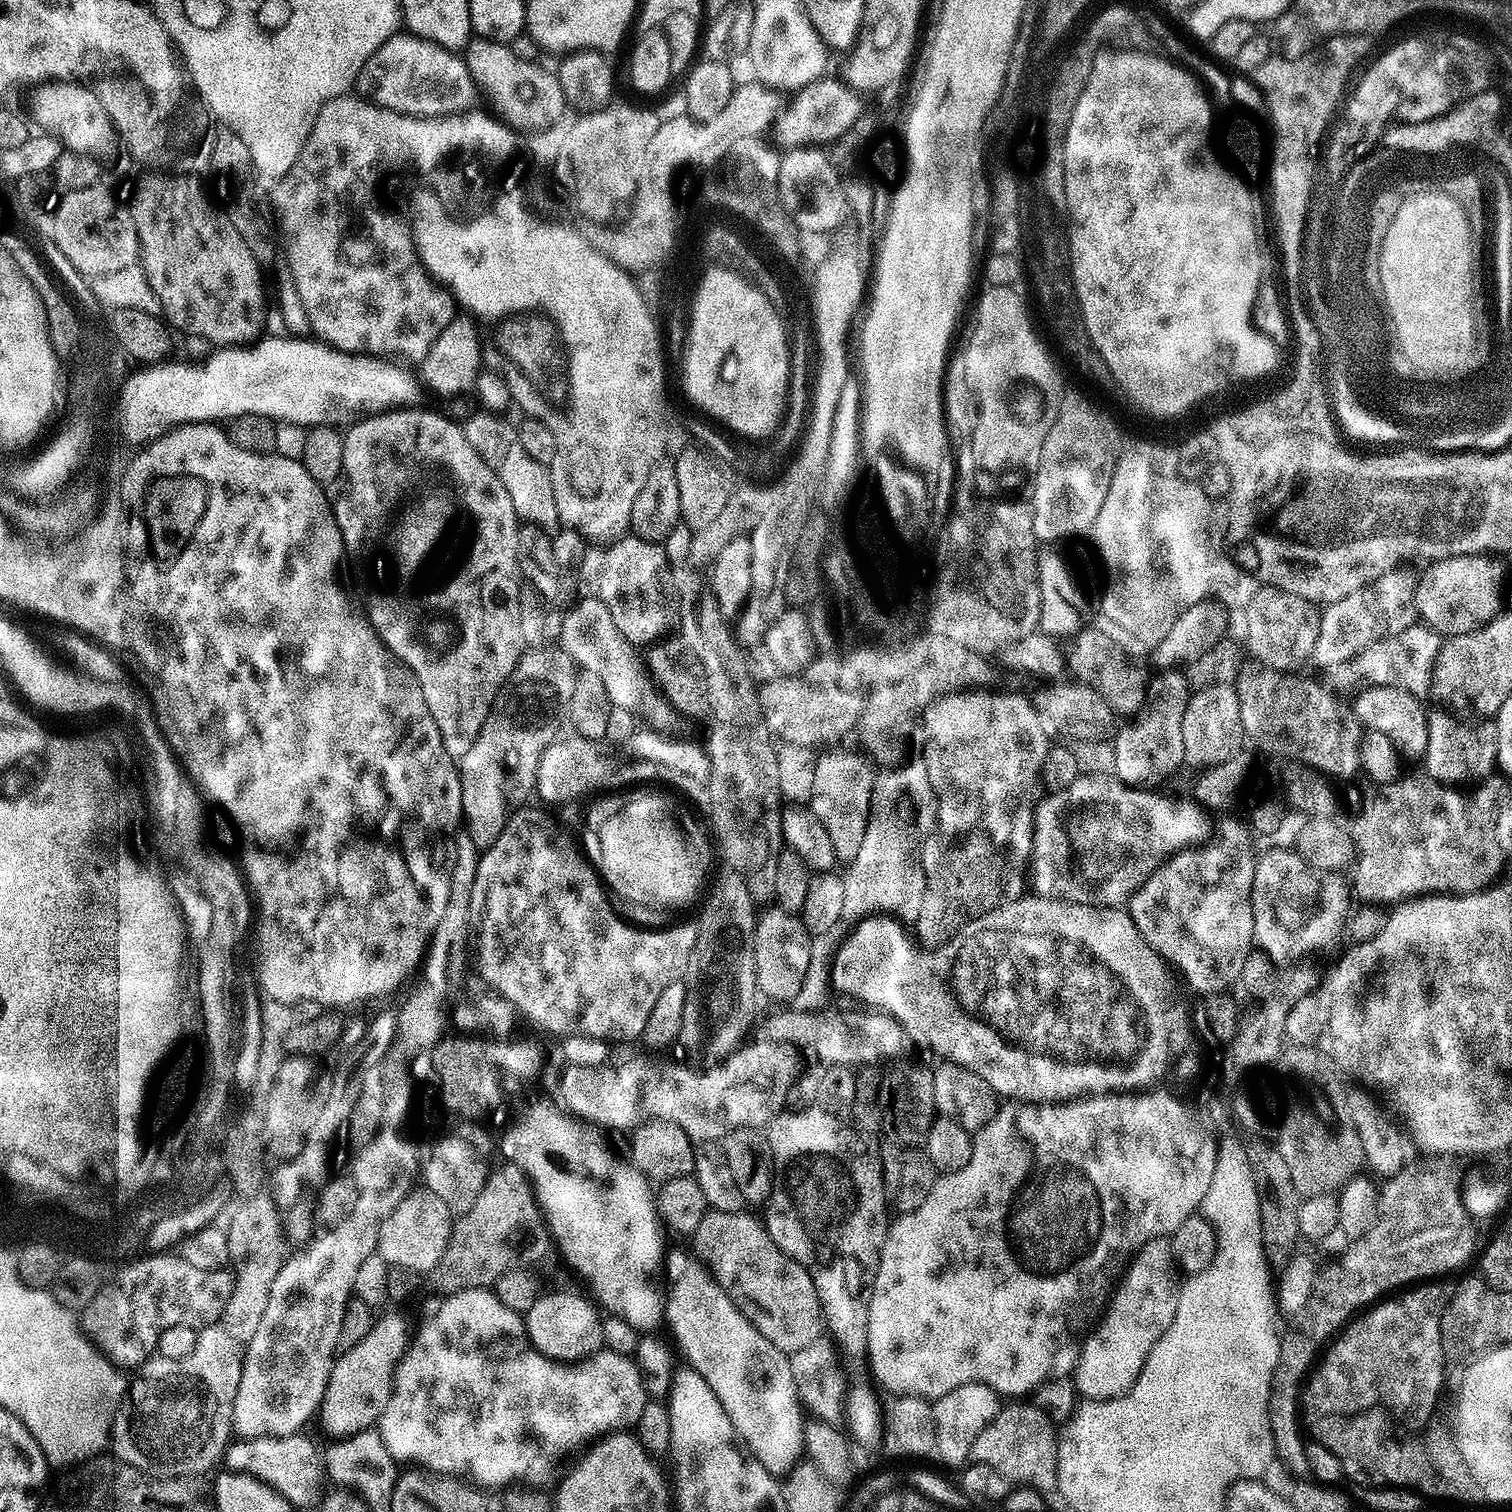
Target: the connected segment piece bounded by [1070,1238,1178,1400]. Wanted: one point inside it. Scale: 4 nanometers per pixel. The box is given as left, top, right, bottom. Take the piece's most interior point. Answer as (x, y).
(1142, 1306)

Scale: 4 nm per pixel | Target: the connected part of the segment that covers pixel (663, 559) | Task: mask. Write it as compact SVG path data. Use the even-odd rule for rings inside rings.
M626 534L621 540L607 545L603 552L595 595L610 610L615 625L632 644L655 645L659 636L666 635L671 628L673 631L678 624L677 594L673 591L665 545Z

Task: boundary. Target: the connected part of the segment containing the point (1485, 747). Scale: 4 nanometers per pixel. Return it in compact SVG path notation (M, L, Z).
M1428 712L1428 741L1422 757L1423 771L1440 784L1464 786L1467 780L1483 782L1493 775L1498 754L1495 723L1463 724L1448 712Z

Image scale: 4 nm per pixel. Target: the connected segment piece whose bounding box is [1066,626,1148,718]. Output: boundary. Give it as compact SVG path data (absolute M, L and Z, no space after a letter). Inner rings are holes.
M1093 626L1085 627L1084 631L1076 633L1072 643L1072 652L1067 655L1066 662L1077 681L1093 688L1110 707L1117 717L1132 718L1144 704L1148 696L1148 688L1144 685L1144 672L1135 668L1130 661L1124 660L1124 652L1104 632L1099 632Z

